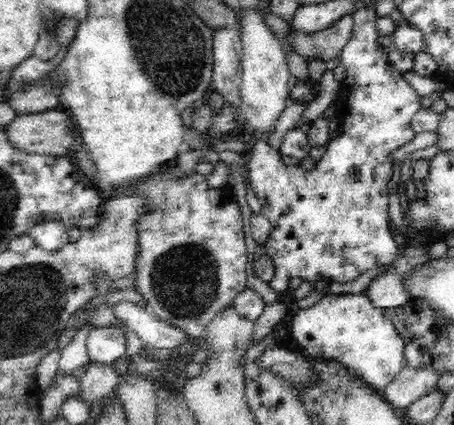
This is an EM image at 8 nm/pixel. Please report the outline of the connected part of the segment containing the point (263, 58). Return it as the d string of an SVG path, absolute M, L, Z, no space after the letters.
M252 8L237 13L241 47L241 85L239 88L241 103L239 107L251 133L268 135L268 132L275 128L284 108L291 103L291 74L288 70L288 60L280 42L266 25L260 10Z

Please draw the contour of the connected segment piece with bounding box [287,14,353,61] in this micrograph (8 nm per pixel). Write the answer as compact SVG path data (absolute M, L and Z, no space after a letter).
M346 14L334 22L332 26L322 31L304 34L294 29L289 29L288 40L294 52L305 59L322 59L328 61L338 60L343 48L351 42L353 28L353 16Z

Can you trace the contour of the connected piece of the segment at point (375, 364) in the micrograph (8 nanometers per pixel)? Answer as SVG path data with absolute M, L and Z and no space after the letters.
M364 294L324 296L310 308L302 308L294 314L290 332L298 346L306 346L306 354L314 352L324 359L334 359L359 373L360 379L378 390L394 380L404 368L404 339L396 331L390 314L372 305Z

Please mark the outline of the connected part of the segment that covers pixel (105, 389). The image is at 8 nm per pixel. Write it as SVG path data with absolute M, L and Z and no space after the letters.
M88 360L88 364L82 365L86 372L77 379L80 390L74 394L74 398L92 407L116 388L119 375L110 364Z

